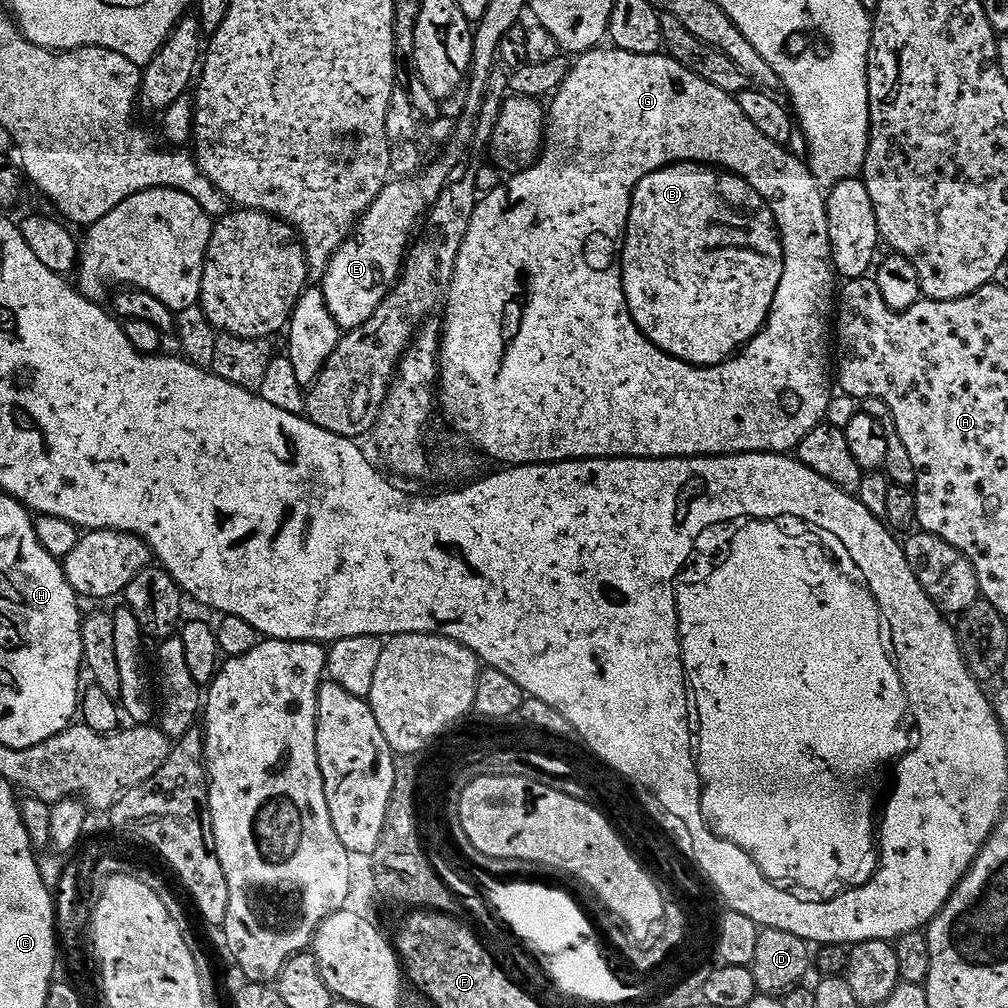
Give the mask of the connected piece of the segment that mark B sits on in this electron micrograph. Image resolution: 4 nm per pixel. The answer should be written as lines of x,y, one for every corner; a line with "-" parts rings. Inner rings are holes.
695,162
690,164
672,164
669,168
663,168
659,174
646,174
646,178
642,178
642,182
638,182
638,186
632,195
632,205
630,206
630,218
628,219
628,234
624,242
624,251
622,253
622,275
624,278
624,297
628,303
627,309
629,316
632,317
632,323
648,337
648,340
656,345
666,356
671,356
674,360
683,360
689,366
712,366
708,364
723,365
725,361
733,355
731,354
735,348
743,349
745,345
756,339
760,335
765,324
768,323
768,316
772,312
772,303
774,298
772,292
776,292
776,280
780,280
780,248
776,248
776,236
772,236
772,220
768,220
768,212
764,212
764,204
748,204
748,200
756,200
756,196
752,196
752,192
748,192
748,188
744,188
744,184
740,184
740,180
728,180
728,176
712,176
712,172
705,170
704,165
-
744,311
745,316
728,316
731,312

